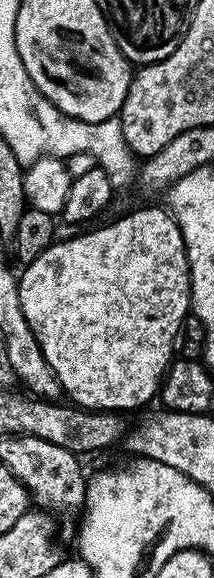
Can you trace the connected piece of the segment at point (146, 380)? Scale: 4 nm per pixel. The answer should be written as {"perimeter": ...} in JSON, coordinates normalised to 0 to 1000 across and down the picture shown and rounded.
{"perimeter":[[[701,355],[687,362],[626,362],[612,369],[589,369],[575,375],[551,375],[537,379],[519,389],[477,389],[463,393],[444,403],[402,403],[388,410],[364,410],[350,417],[308,417],[294,424],[271,424],[276,420],[238,422],[234,429],[215,433],[210,438],[187,439],[178,445],[159,446],[154,452],[136,453],[117,460],[121,467],[93,472],[93,484],[84,486],[84,503],[89,503],[89,521],[103,526],[107,542],[121,547],[126,557],[140,564],[154,564],[154,573],[178,583],[178,592],[187,600],[206,607],[206,621],[224,621],[243,642],[271,651],[276,663],[290,664],[304,685],[318,689],[350,702],[411,708],[425,711],[593,711],[589,708],[645,708],[659,701],[682,701],[701,692],[734,689],[743,685],[762,657],[776,649],[780,638],[794,637],[804,630],[804,619],[822,611],[822,592],[836,588],[850,564],[893,540],[897,529],[888,524],[888,455],[869,450],[869,415],[850,410],[850,401],[832,391],[832,382],[818,379],[808,369],[794,367],[790,360],[757,358],[757,362],[734,362],[729,356]]]}

